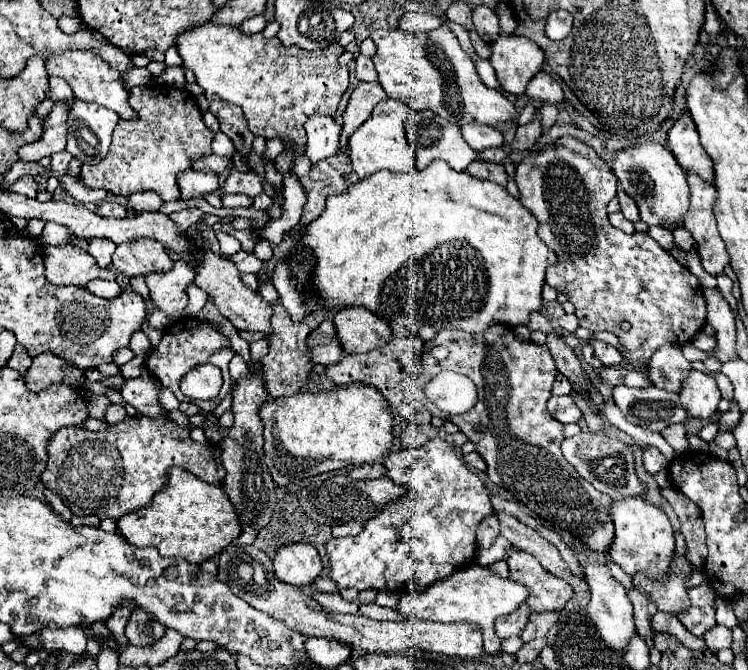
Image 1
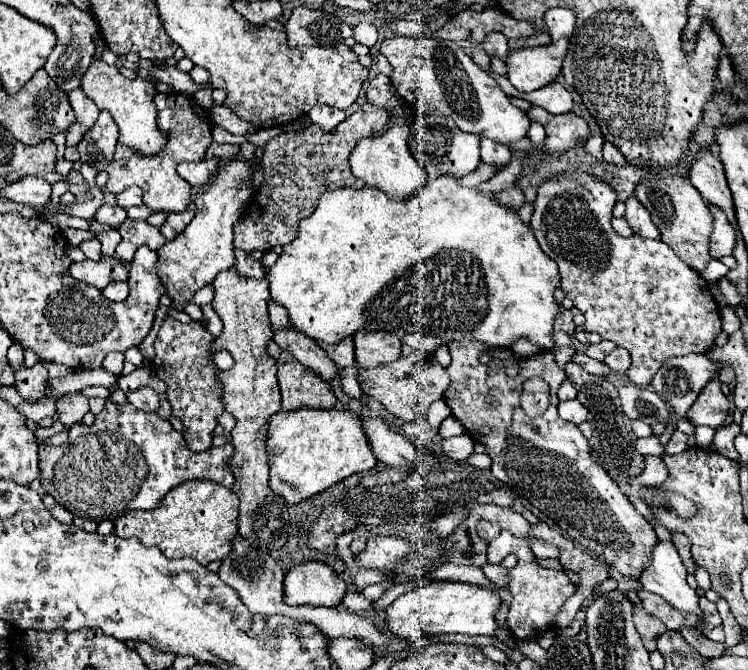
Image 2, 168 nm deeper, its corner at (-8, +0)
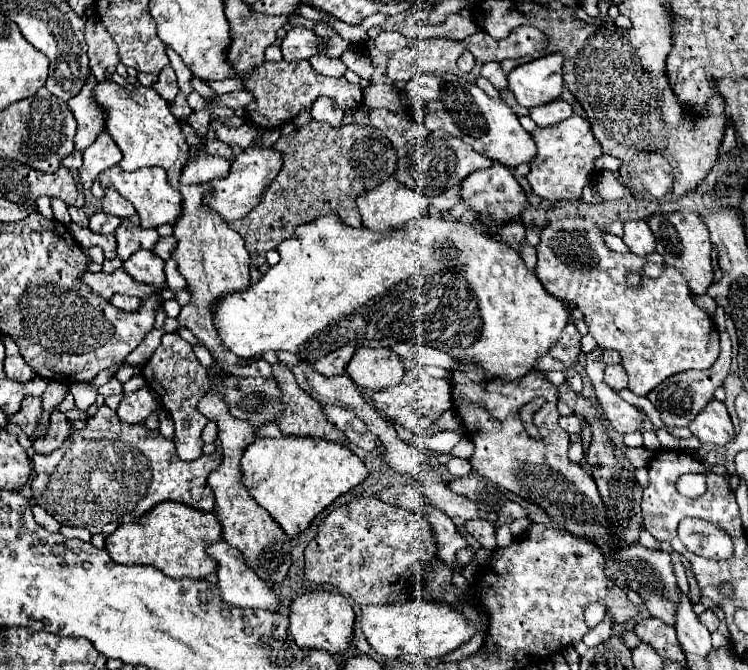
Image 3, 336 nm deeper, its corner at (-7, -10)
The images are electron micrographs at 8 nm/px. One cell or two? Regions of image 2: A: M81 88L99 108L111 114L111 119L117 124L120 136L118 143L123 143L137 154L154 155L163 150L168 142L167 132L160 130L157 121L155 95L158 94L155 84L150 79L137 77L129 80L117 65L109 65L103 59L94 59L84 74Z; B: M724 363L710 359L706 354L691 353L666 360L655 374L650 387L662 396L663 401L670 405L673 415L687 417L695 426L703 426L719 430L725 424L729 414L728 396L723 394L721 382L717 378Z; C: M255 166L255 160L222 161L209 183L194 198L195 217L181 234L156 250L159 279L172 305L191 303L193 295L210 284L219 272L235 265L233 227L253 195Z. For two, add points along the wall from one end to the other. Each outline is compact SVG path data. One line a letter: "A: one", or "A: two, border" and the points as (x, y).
A: one
B: two, border (716, 377), (699, 392), (694, 402), (686, 411), (686, 416)
C: one

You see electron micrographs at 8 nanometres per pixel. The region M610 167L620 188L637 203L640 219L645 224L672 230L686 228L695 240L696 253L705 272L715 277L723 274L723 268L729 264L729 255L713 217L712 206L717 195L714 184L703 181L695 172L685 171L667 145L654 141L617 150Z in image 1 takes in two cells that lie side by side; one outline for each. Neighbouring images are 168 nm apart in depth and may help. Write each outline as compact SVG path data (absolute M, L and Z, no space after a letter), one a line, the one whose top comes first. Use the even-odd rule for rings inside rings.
M648 141L617 150L610 167L617 176L620 188L637 203L640 219L645 224L649 227L664 226L672 230L683 227L690 205L690 191L686 182L686 171L680 167L667 145Z
M686 171L686 182L690 191L690 205L688 213L684 217L683 228L686 228L691 233L697 246L697 254L701 261L701 266L705 272L711 276L719 276L729 264L729 255L727 254L726 246L719 234L715 217L713 217L712 206L716 200L717 191L715 191L714 184L703 181L701 176L696 175L695 172Z

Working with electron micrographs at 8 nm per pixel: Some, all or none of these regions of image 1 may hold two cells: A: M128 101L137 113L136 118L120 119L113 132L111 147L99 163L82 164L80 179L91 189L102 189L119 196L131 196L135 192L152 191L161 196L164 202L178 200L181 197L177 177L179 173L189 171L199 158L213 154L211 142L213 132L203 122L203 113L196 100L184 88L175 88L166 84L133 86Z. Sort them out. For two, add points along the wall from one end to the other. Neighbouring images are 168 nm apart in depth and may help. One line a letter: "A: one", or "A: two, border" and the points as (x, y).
A: one

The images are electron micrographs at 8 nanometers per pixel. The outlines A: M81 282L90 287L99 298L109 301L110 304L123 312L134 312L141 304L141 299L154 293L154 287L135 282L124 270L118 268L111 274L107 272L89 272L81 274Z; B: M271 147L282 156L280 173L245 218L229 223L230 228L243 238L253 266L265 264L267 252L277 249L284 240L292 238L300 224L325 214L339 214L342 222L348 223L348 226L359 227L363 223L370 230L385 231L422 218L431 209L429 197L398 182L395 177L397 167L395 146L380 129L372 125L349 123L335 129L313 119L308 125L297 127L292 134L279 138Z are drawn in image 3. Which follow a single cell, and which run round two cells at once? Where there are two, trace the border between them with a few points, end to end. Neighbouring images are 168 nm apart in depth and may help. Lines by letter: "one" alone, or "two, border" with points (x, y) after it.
A: two, border (140, 299), (136, 295), (117, 292), (109, 301)
B: two, border (394, 175), (390, 174), (374, 186), (365, 189), (355, 199), (360, 219), (363, 222)

